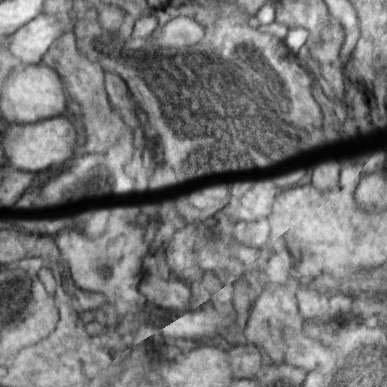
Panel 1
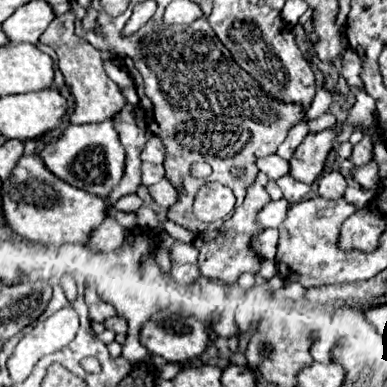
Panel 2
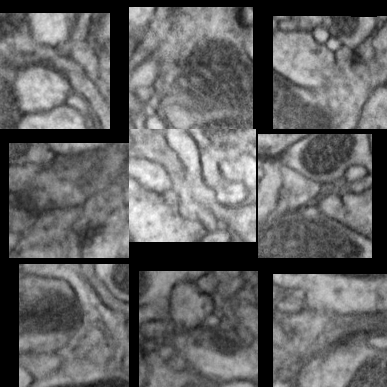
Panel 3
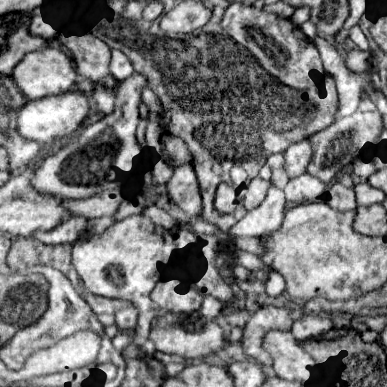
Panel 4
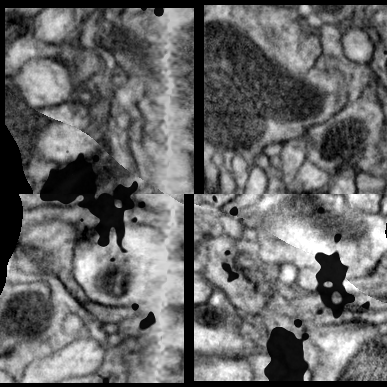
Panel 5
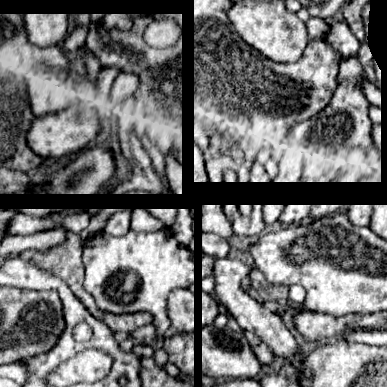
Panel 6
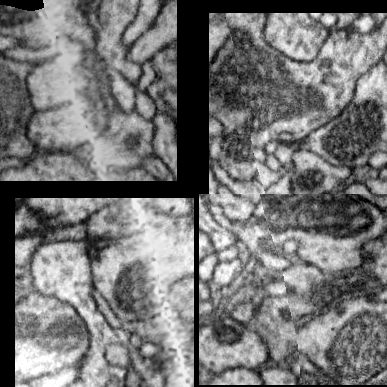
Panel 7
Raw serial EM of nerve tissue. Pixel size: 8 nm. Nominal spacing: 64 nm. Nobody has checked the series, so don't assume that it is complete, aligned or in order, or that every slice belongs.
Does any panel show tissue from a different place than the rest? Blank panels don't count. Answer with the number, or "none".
none

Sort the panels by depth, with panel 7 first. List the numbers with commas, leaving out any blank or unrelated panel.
7, 3, 6, 5, 4, 1, 2

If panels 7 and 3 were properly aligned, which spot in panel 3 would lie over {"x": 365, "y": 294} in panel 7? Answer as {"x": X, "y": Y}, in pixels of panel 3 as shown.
{"x": 380, "y": 335}

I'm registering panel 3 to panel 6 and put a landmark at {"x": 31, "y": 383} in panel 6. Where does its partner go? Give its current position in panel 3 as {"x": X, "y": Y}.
{"x": 42, "y": 372}

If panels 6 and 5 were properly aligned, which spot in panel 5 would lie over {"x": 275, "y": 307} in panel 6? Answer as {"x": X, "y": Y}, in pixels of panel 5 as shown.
{"x": 269, "y": 286}

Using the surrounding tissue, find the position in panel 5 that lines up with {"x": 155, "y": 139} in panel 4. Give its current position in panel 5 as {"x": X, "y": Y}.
{"x": 152, "y": 149}

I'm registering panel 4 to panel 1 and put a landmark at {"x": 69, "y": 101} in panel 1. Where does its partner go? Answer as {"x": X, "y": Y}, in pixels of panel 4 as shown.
{"x": 75, "y": 79}

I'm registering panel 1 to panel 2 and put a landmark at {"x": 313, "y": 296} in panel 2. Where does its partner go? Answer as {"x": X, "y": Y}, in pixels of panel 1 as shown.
{"x": 328, "y": 278}

